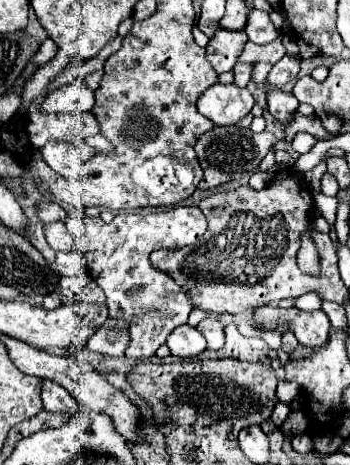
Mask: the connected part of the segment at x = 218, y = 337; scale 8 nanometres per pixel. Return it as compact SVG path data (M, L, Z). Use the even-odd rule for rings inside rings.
M207 316L197 324L197 330L205 336L207 340L207 350L219 350L225 344L225 334L223 334L223 326L219 324L217 318Z

